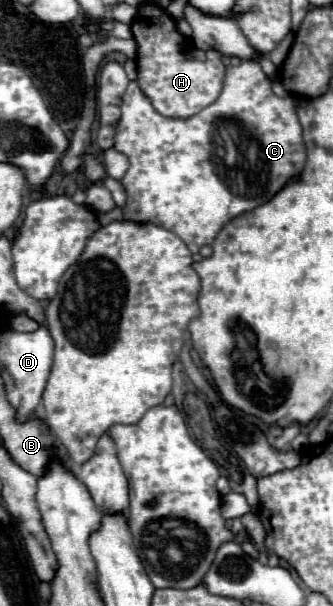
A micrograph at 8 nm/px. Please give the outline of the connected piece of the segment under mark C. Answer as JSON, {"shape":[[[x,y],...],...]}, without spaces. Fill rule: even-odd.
{"shape":[[[242,60],[240,66],[228,66],[226,82],[218,100],[192,118],[166,118],[158,114],[138,84],[130,82],[122,96],[122,118],[114,138],[114,148],[124,152],[130,160],[130,168],[122,178],[128,196],[126,206],[122,208],[126,220],[162,226],[178,234],[188,250],[196,254],[200,246],[212,244],[222,226],[232,218],[262,206],[288,182],[298,180],[302,166],[306,164],[306,146],[302,140],[302,126],[294,112],[296,100],[286,98],[274,106],[274,102],[268,104],[272,96],[274,92],[268,76],[262,72],[260,64],[252,60]]]}

